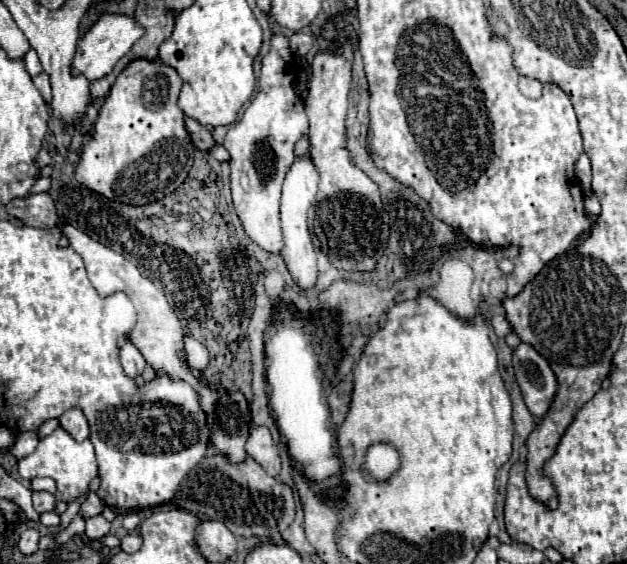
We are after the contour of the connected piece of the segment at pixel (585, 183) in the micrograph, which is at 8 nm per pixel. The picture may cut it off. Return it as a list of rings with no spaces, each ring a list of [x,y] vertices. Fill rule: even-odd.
[[[582,154],[582,156],[578,158],[578,162],[576,162],[576,179],[583,193],[589,194],[592,190],[592,170],[591,162],[588,160],[588,156],[586,156],[586,154]]]

